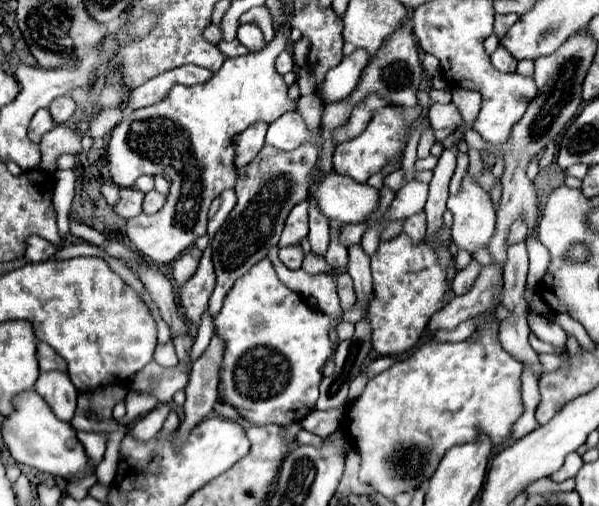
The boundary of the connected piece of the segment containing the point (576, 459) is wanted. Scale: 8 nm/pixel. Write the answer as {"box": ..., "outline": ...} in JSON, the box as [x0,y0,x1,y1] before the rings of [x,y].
{"box":[551,452,583,482],"outline":[[[573,452],[571,456],[567,456],[567,460],[565,460],[563,468],[561,468],[561,470],[557,470],[551,478],[553,478],[555,482],[565,482],[567,478],[573,478],[573,476],[579,472],[579,468],[581,468],[581,466],[583,466],[583,458],[581,458],[581,454]]]}

